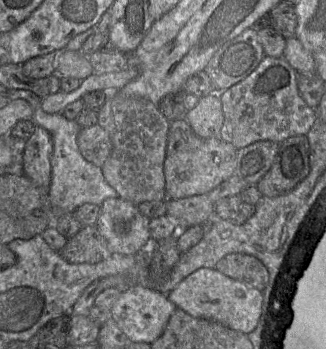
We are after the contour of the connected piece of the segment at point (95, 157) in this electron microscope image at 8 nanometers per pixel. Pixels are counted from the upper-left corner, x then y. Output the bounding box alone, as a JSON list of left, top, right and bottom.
[77,124,112,168]

